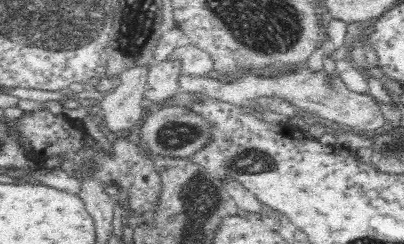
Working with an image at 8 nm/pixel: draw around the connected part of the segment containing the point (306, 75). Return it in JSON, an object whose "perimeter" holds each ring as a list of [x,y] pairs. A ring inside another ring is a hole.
{"perimeter":[[[306,66],[300,71],[288,75],[276,77],[256,77],[246,73],[239,73],[232,81],[225,82],[220,77],[204,75],[200,77],[190,77],[181,74],[178,77],[178,86],[183,96],[202,94],[203,97],[216,98],[220,101],[238,105],[242,110],[248,111],[244,107],[245,101],[268,97],[282,97],[286,101],[302,108],[302,110],[316,111],[319,117],[347,125],[355,131],[381,131],[386,118],[380,109],[380,103],[370,92],[357,93],[350,90],[345,84],[345,78],[335,70],[332,75],[327,76],[325,71],[314,73]]]}

